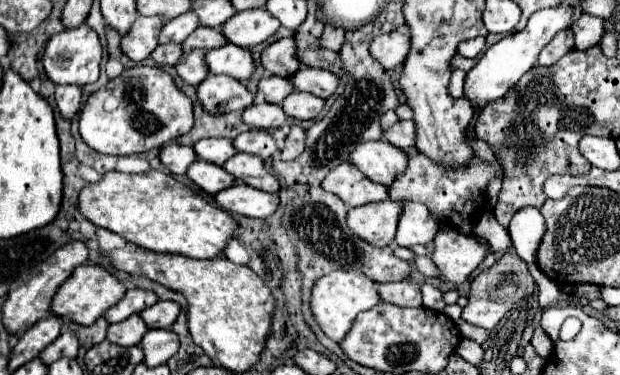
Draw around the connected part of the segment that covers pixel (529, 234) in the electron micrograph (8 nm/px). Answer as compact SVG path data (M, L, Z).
M536 207L520 209L512 217L508 231L510 231L510 237L514 241L514 247L516 247L516 253L520 255L520 259L534 263L538 245L542 241L544 231L546 231L542 213Z

